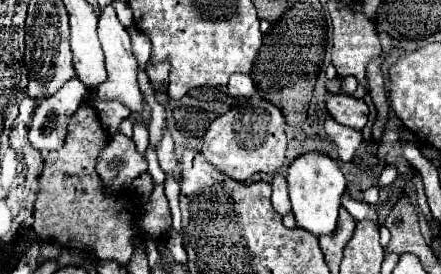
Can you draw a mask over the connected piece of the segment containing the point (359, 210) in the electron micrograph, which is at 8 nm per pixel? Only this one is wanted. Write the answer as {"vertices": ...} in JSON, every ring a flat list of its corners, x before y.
{"vertices":[[347,193,341,197,341,205,351,213,353,219,357,219,357,221,371,219,371,221,377,223,377,213,375,213,375,209,371,209,371,205,367,205,367,203,363,203,363,201,355,201,355,199,349,197]]}

